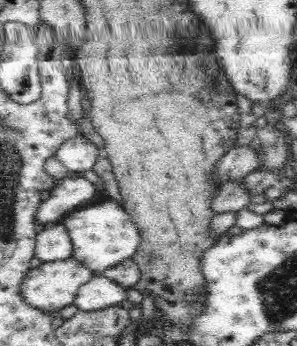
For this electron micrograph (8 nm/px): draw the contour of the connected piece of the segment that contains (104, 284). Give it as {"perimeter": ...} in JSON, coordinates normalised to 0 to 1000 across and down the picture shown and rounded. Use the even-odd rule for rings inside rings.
{"perimeter":[[[333,792],[269,832],[249,879],[269,899],[290,902],[357,893],[370,884],[411,884],[411,873],[431,867],[431,838],[441,832],[357,803],[350,792]]]}

